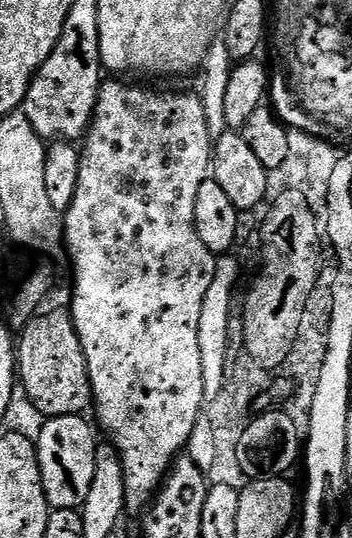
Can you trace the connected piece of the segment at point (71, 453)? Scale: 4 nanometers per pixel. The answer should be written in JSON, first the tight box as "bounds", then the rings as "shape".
{"bounds":[37,415,96,509],"shape":[[[62,415],[56,419],[48,418],[47,423],[37,434],[39,449],[39,468],[43,474],[43,488],[47,502],[54,509],[82,508],[85,497],[89,497],[89,488],[93,485],[93,465],[96,428],[86,423],[83,415]]]}

